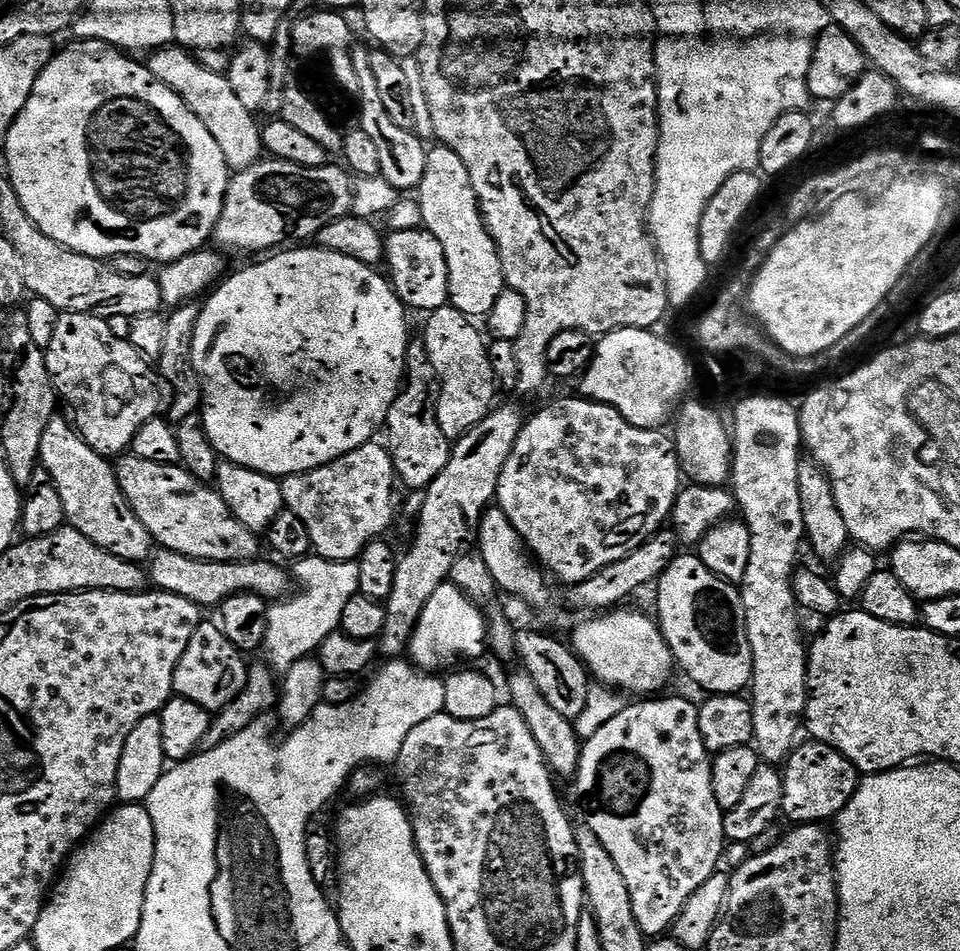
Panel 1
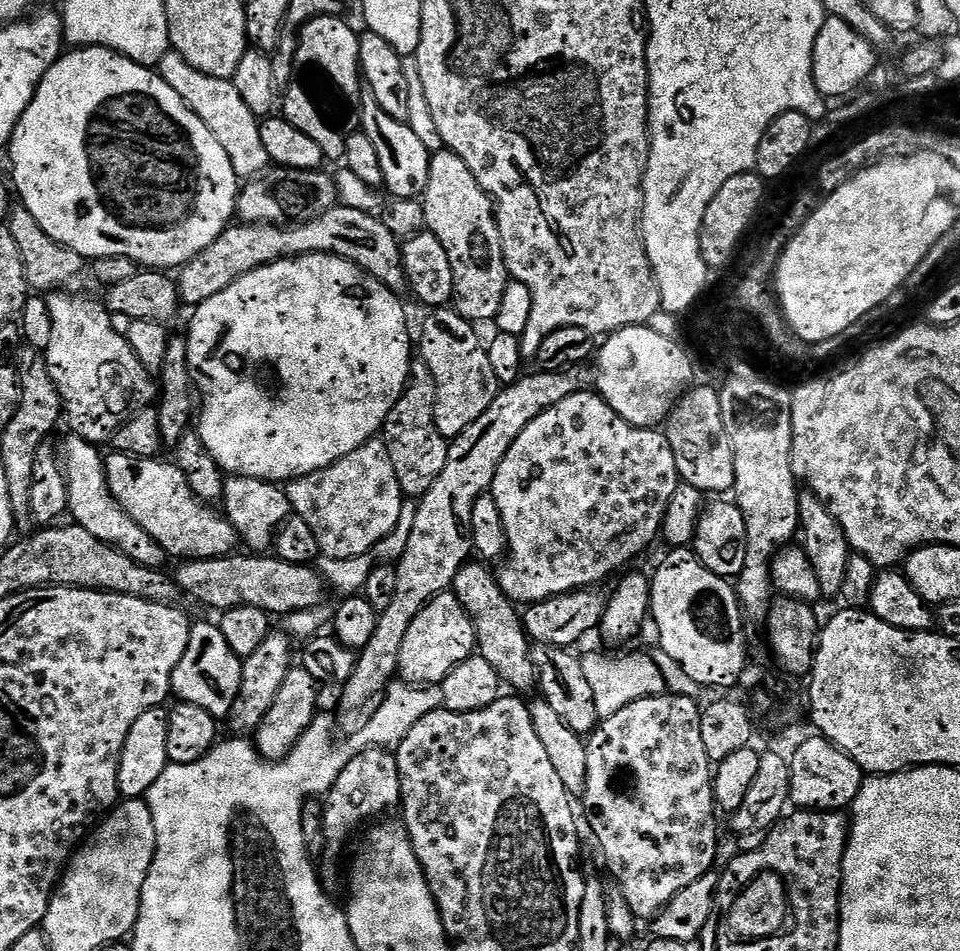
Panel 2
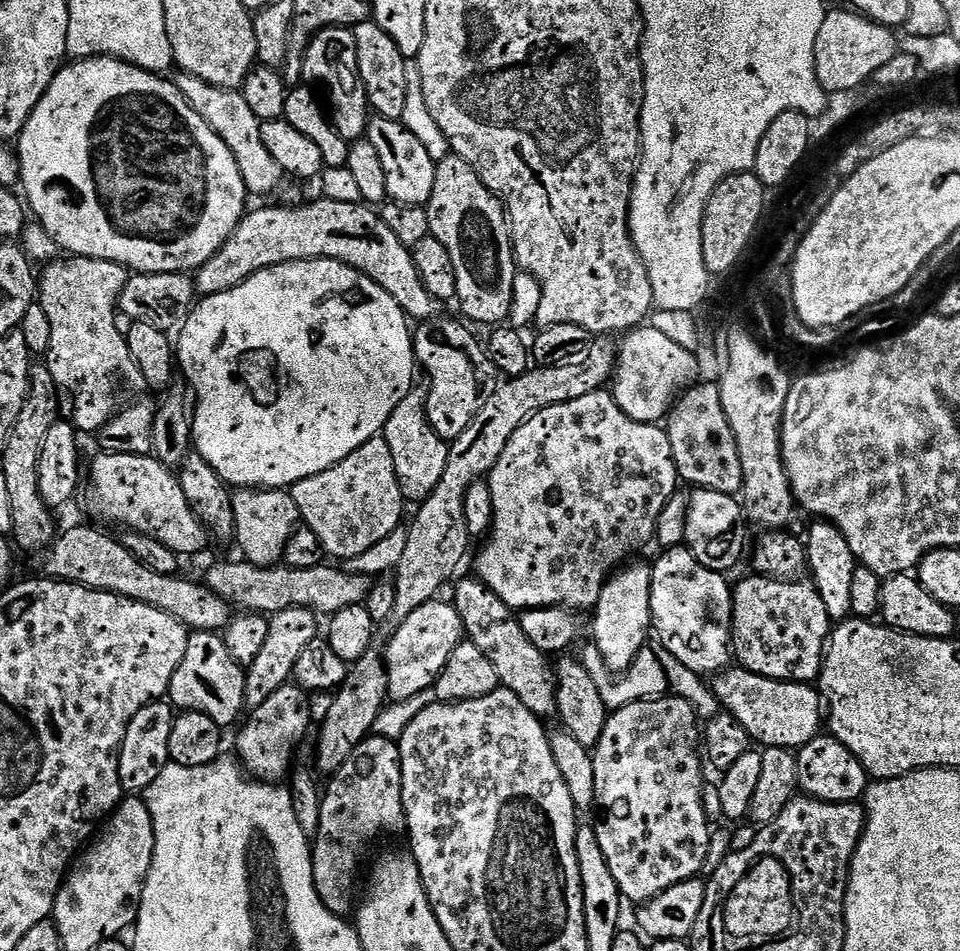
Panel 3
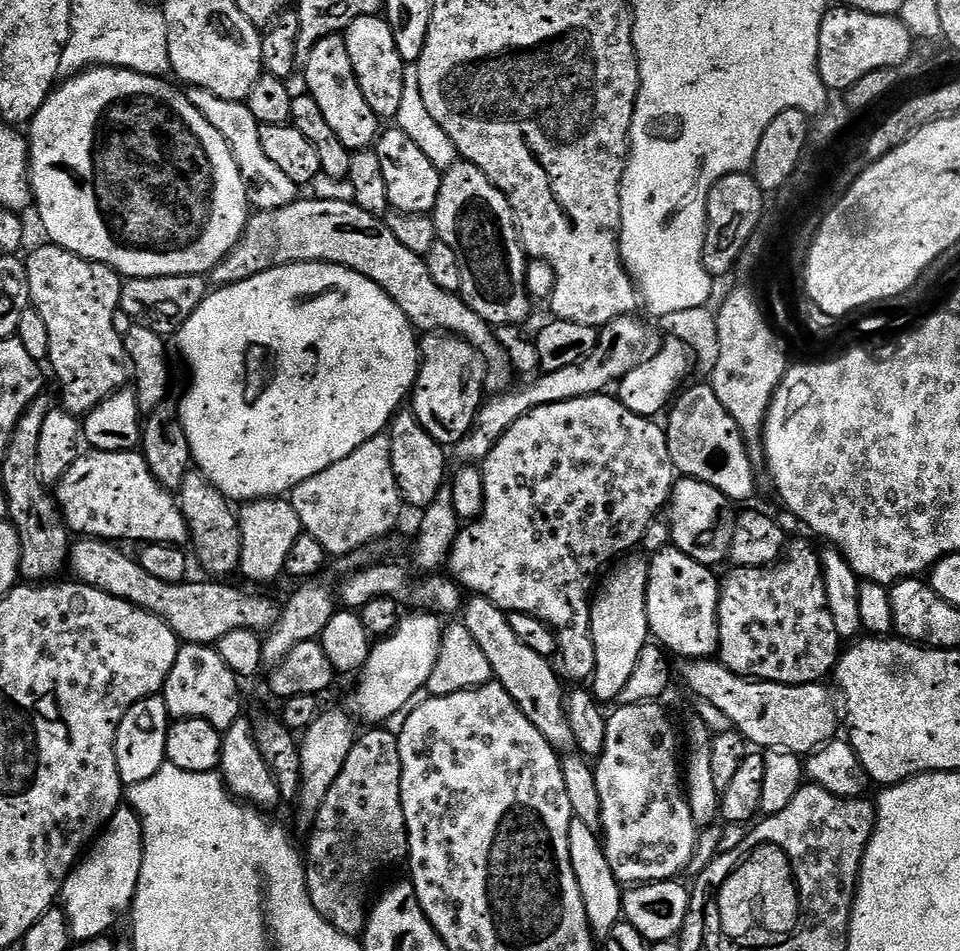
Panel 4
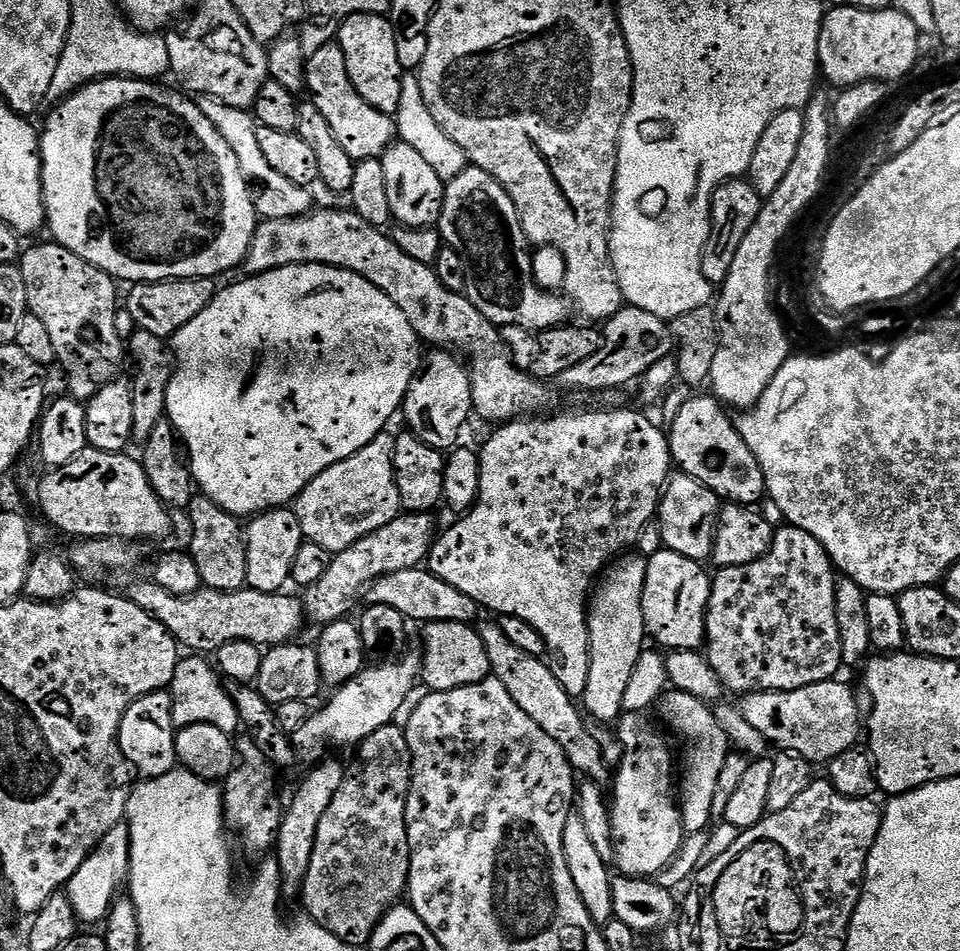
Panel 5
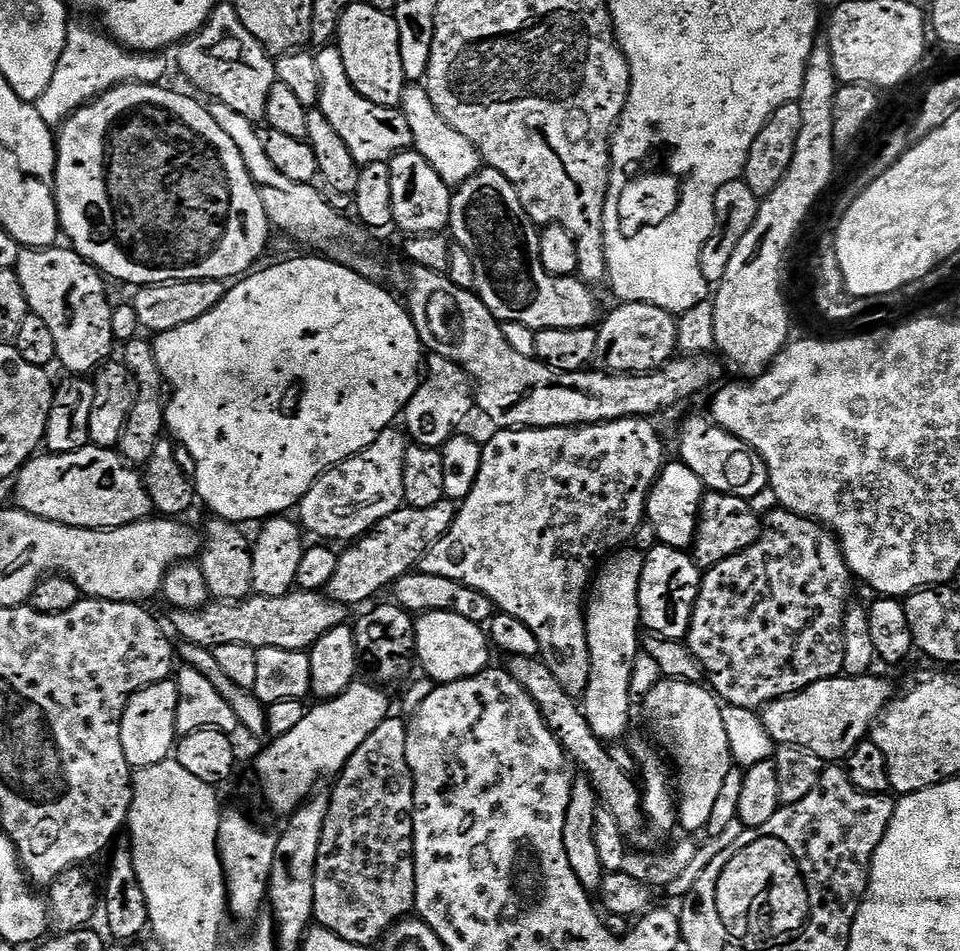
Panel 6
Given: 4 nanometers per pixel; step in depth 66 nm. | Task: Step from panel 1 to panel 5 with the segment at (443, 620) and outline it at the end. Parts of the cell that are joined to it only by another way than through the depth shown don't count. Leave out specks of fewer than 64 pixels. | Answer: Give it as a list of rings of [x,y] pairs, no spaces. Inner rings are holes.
[[[401,655],[401,656],[400,656],[400,657],[399,657],[399,658],[396,658],[396,659],[400,659],[400,658],[401,658],[401,660],[396,660],[396,659],[392,659],[392,658],[388,658],[388,659],[385,659],[385,660],[388,660],[388,661],[386,661],[386,662],[385,662],[385,664],[380,664],[380,665],[378,665],[378,666],[377,666],[377,668],[372,668],[372,666],[368,666],[368,667],[365,667],[365,669],[364,669],[364,671],[363,671],[363,672],[359,672],[359,673],[358,673],[358,674],[357,674],[357,675],[356,675],[356,677],[355,677],[355,678],[353,678],[353,680],[351,680],[351,681],[350,681],[350,682],[346,682],[346,683],[345,683],[345,684],[344,684],[344,685],[343,685],[343,686],[340,686],[340,687],[337,687],[337,688],[336,688],[336,689],[335,689],[335,691],[333,691],[333,692],[336,692],[336,693],[334,693],[334,694],[333,694],[333,696],[332,696],[332,701],[330,701],[330,702],[329,702],[329,704],[328,704],[328,705],[326,705],[326,706],[325,706],[325,708],[324,708],[324,709],[322,709],[322,710],[321,710],[321,712],[319,712],[319,710],[316,710],[316,711],[313,711],[313,713],[312,713],[312,717],[311,717],[311,718],[309,718],[309,720],[308,720],[308,721],[307,721],[307,722],[306,722],[306,726],[302,726],[302,730],[298,730],[298,731],[297,731],[297,732],[294,732],[294,733],[291,733],[291,736],[290,736],[290,741],[291,741],[291,745],[292,745],[292,747],[293,747],[293,748],[294,748],[294,749],[295,749],[295,750],[296,750],[296,752],[297,752],[297,753],[299,753],[299,755],[300,755],[300,756],[301,756],[301,757],[304,757],[304,756],[316,756],[316,755],[317,755],[317,756],[316,756],[316,757],[319,757],[319,756],[320,756],[320,755],[321,755],[321,754],[324,754],[324,753],[320,753],[320,754],[319,754],[319,752],[324,752],[324,751],[326,751],[326,750],[327,750],[327,748],[328,748],[328,747],[330,747],[330,746],[331,746],[331,744],[333,744],[333,746],[334,746],[334,747],[336,747],[336,748],[344,748],[344,747],[346,747],[346,746],[347,746],[347,744],[352,744],[352,745],[351,745],[351,746],[359,746],[359,744],[361,744],[361,742],[363,742],[363,740],[365,740],[365,739],[366,739],[366,738],[370,738],[370,734],[374,734],[374,730],[378,730],[378,729],[379,729],[379,728],[381,728],[381,727],[382,727],[382,726],[386,726],[386,725],[387,725],[387,724],[391,724],[391,723],[393,723],[393,721],[395,721],[395,720],[396,720],[396,719],[397,719],[397,717],[396,717],[396,715],[398,715],[398,714],[399,714],[399,712],[400,712],[400,711],[402,711],[402,710],[403,710],[403,708],[404,708],[404,703],[406,703],[406,702],[407,702],[407,700],[408,700],[408,695],[410,695],[410,694],[411,694],[411,692],[412,692],[412,691],[414,691],[414,690],[415,690],[415,688],[416,688],[416,684],[417,684],[417,688],[418,688],[418,681],[419,681],[419,680],[420,680],[420,679],[421,679],[421,676],[422,676],[422,660],[421,660],[421,657],[420,657],[420,656],[419,656],[419,655],[416,655],[416,656],[404,656],[404,657],[403,657],[403,656],[404,656],[404,655]]]

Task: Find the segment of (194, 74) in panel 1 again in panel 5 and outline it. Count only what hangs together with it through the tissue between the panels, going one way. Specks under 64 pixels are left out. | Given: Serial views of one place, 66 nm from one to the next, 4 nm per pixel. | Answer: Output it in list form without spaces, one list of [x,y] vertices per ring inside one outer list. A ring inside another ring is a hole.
[[[200,96],[198,103],[202,114],[206,114],[206,118],[210,118],[210,122],[234,150],[234,154],[238,158],[238,166],[244,171],[244,176],[251,187],[257,217],[266,220],[285,220],[313,211],[314,203],[309,189],[289,182],[287,178],[282,178],[282,174],[278,174],[278,170],[273,170],[270,162],[266,162],[266,157],[262,155],[262,149],[258,147],[256,137],[258,121],[251,111],[226,106],[226,102],[215,100],[213,96]]]

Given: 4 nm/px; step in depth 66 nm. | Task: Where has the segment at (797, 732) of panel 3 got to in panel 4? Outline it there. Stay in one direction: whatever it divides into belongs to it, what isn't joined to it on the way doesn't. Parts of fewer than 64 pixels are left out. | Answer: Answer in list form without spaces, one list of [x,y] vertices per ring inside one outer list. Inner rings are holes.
[[[716,658],[684,660],[681,665],[680,672],[684,675],[684,684],[696,695],[695,699],[710,702],[710,706],[722,710],[722,714],[726,714],[729,725],[739,732],[749,745],[756,747],[757,744],[760,747],[757,749],[785,748],[791,752],[811,754],[837,735],[838,708],[837,705],[836,708],[832,705],[832,696],[824,689],[823,683],[775,684],[765,680],[750,680],[746,676],[734,674],[734,670],[730,670]]]

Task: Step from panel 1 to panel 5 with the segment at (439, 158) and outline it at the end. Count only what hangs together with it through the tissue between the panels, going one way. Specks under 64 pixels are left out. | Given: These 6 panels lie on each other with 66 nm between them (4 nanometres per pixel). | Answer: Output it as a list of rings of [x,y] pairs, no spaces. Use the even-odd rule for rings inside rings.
[[[469,166],[458,174],[458,178],[447,181],[444,186],[444,205],[438,225],[440,236],[447,247],[458,250],[470,265],[470,299],[486,318],[497,326],[513,324],[539,334],[547,328],[558,328],[569,323],[570,304],[563,295],[536,284],[532,269],[533,245],[528,243],[526,234],[520,229],[518,210],[510,194],[486,170]]]

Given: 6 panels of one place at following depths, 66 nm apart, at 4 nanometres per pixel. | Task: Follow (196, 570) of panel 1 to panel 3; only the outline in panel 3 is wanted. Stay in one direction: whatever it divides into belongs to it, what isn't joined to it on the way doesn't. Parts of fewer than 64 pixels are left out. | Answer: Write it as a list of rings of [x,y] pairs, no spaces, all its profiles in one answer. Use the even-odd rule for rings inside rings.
[[[243,558],[235,559],[229,564],[214,565],[208,572],[206,585],[233,609],[248,614],[271,614],[291,608],[311,608],[317,614],[331,614],[346,610],[346,606],[364,604],[374,583],[371,575],[353,574],[343,567],[328,568],[327,563],[310,570],[294,570],[283,566],[259,568]]]

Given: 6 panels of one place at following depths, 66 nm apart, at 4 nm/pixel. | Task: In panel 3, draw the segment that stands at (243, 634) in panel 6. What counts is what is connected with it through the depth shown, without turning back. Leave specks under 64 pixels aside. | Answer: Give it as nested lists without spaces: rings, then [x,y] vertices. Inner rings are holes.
[[[72,528],[69,532],[61,531],[56,539],[48,545],[43,553],[45,577],[54,580],[67,580],[69,584],[81,584],[83,588],[93,588],[99,592],[113,592],[131,600],[142,602],[146,606],[154,606],[154,610],[162,610],[170,614],[178,622],[182,622],[192,632],[220,632],[228,627],[234,615],[231,604],[226,603],[218,594],[211,592],[207,585],[195,584],[192,580],[183,580],[180,574],[162,574],[152,570],[126,549],[119,540],[114,540],[96,528]]]

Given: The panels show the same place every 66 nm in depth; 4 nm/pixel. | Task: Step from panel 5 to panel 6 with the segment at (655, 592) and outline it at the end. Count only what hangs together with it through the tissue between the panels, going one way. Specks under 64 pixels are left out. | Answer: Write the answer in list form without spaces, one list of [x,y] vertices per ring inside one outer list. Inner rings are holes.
[[[659,543],[644,553],[642,582],[638,582],[640,623],[653,636],[683,641],[690,630],[694,602],[698,598],[702,569],[687,551]]]

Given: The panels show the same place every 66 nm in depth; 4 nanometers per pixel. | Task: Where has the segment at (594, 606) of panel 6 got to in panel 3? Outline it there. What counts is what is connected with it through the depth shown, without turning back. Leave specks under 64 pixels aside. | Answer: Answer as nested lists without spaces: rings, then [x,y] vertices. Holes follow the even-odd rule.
[[[631,564],[617,569],[609,577],[592,612],[592,642],[600,650],[609,673],[613,674],[627,672],[638,653],[647,645],[646,638],[652,628],[652,564]]]

